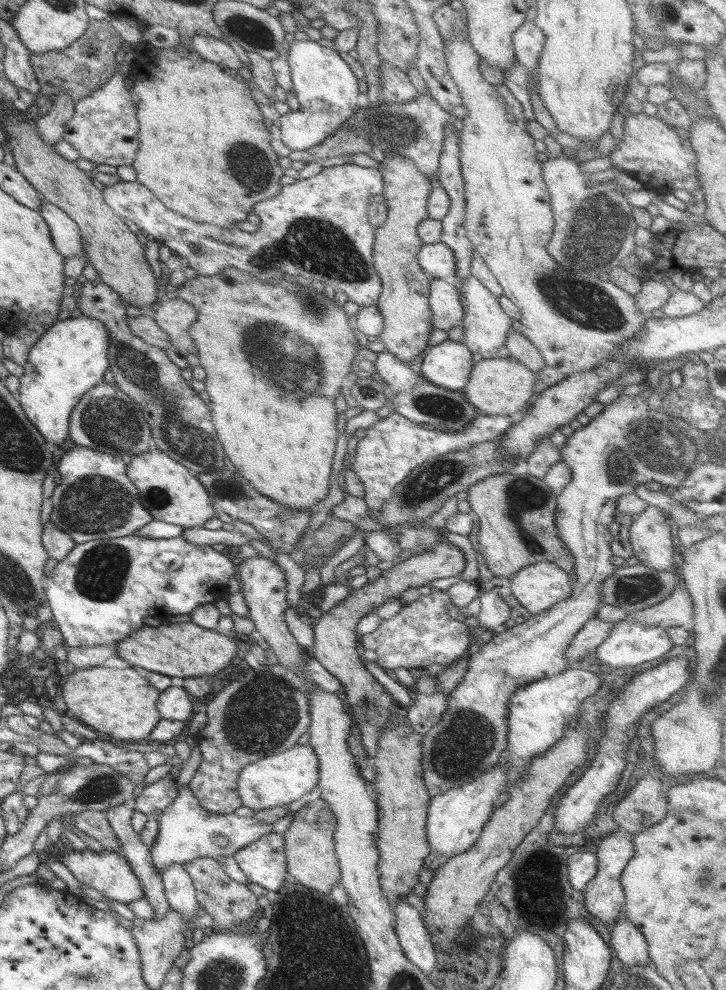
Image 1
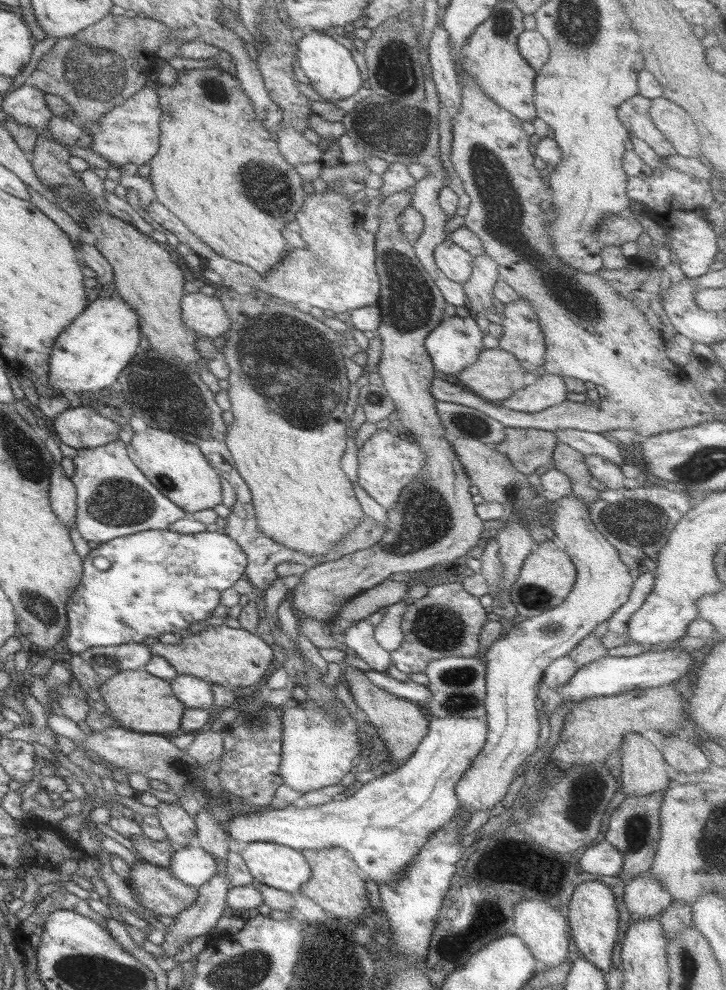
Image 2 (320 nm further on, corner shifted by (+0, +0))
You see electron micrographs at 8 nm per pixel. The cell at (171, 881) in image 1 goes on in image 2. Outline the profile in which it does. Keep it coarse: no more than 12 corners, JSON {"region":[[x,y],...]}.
{"region":[[192,845],[175,850],[167,870],[197,889],[217,873],[207,852]]}

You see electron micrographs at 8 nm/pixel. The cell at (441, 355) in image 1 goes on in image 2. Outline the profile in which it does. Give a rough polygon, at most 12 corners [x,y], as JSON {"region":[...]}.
{"region":[[473,316],[444,317],[423,343],[455,376],[484,350]]}

